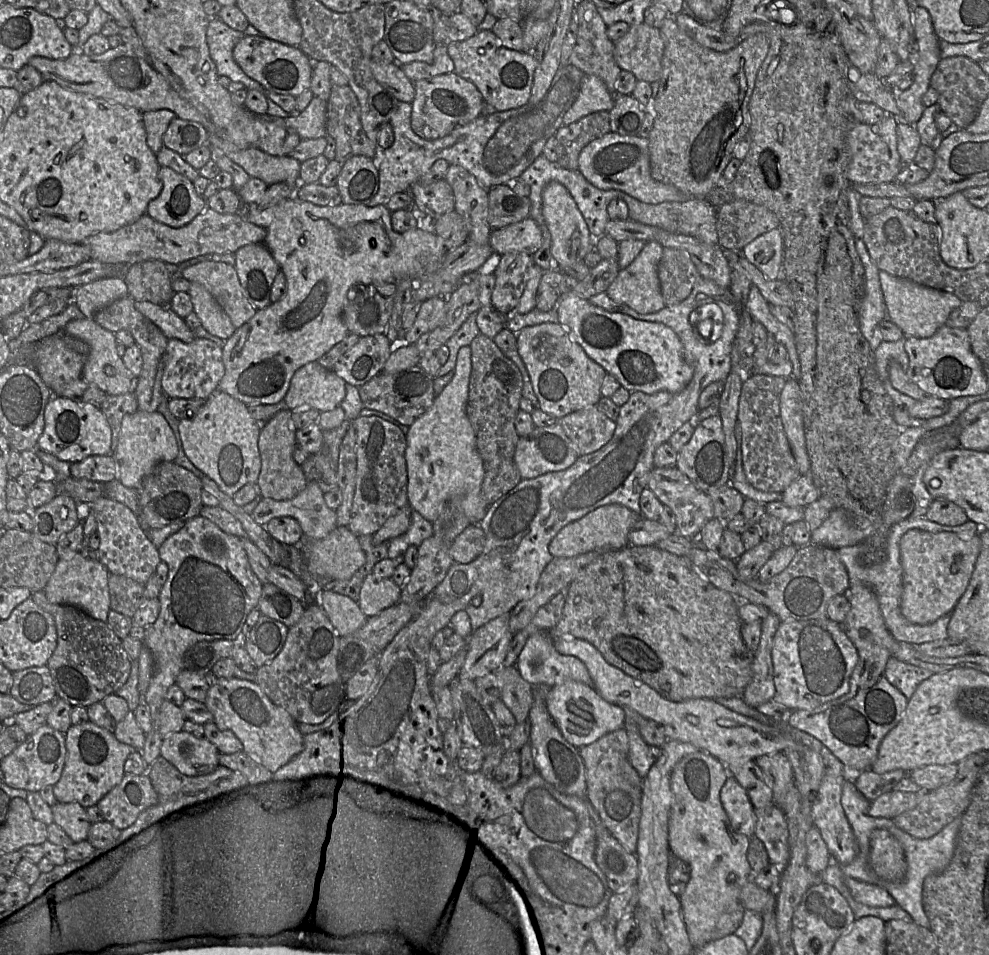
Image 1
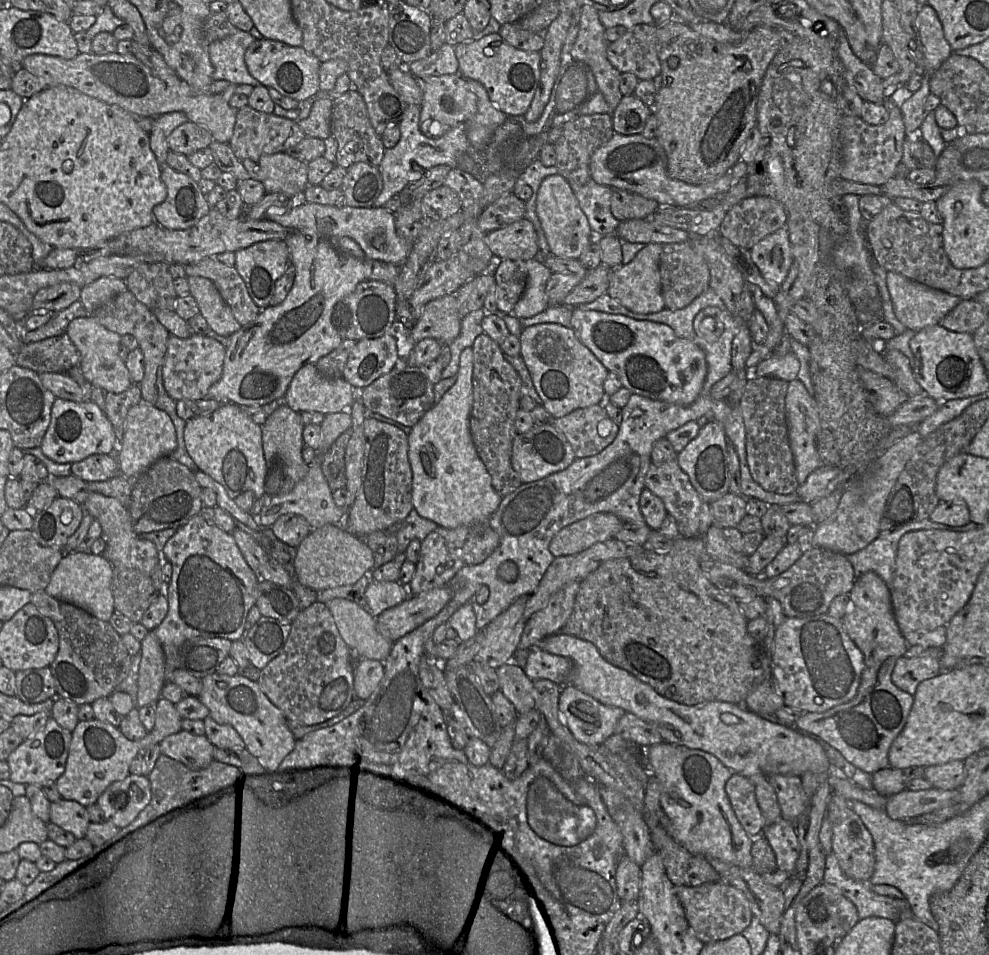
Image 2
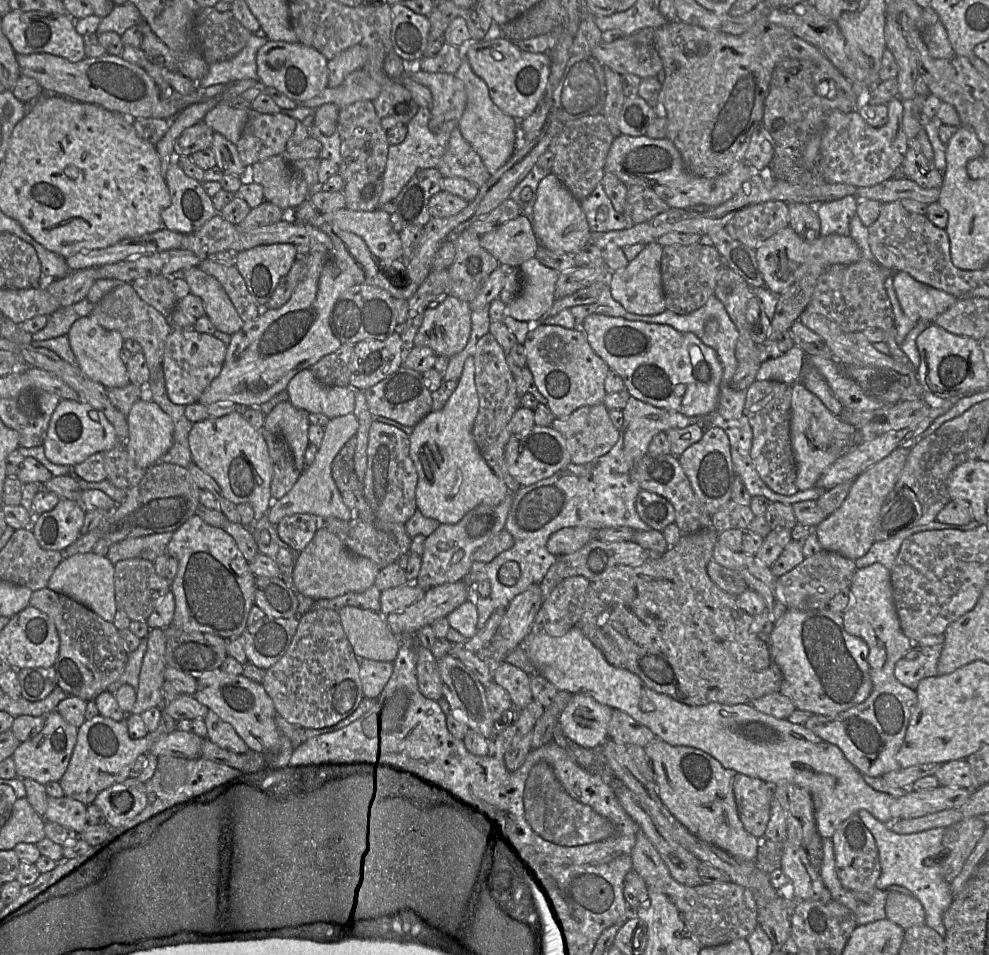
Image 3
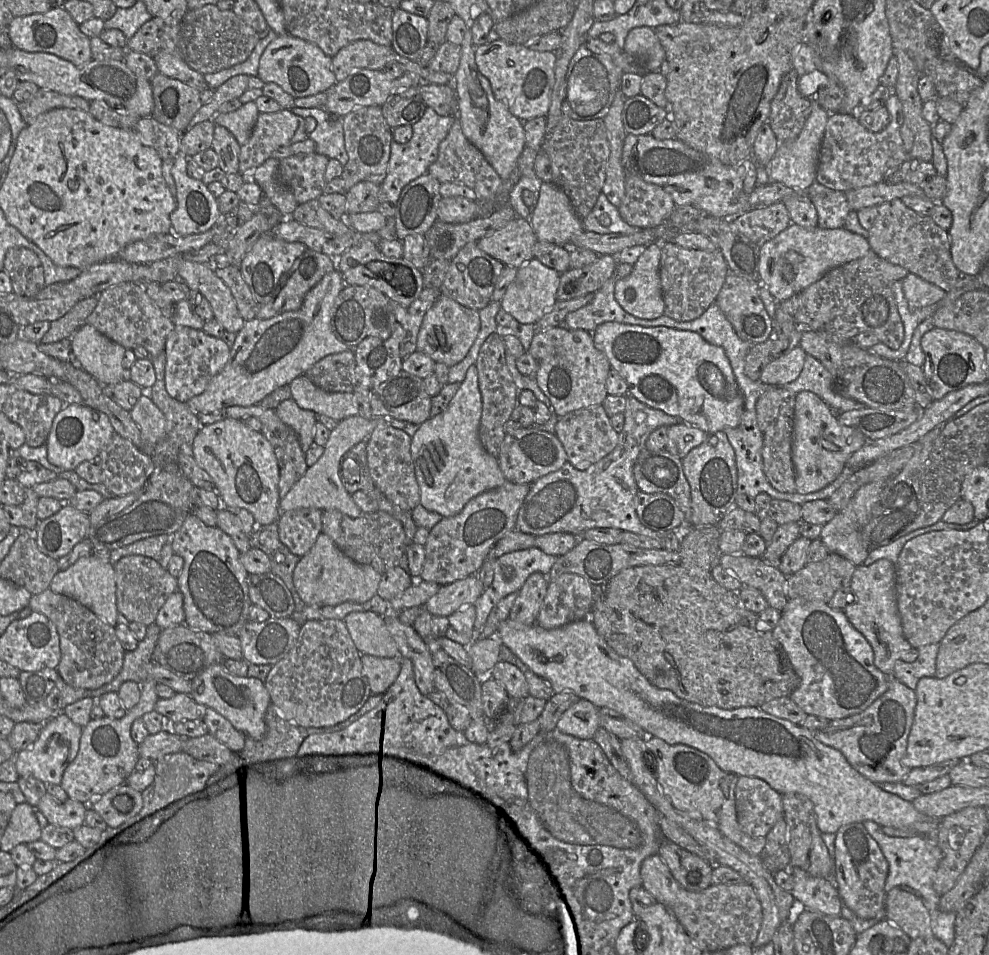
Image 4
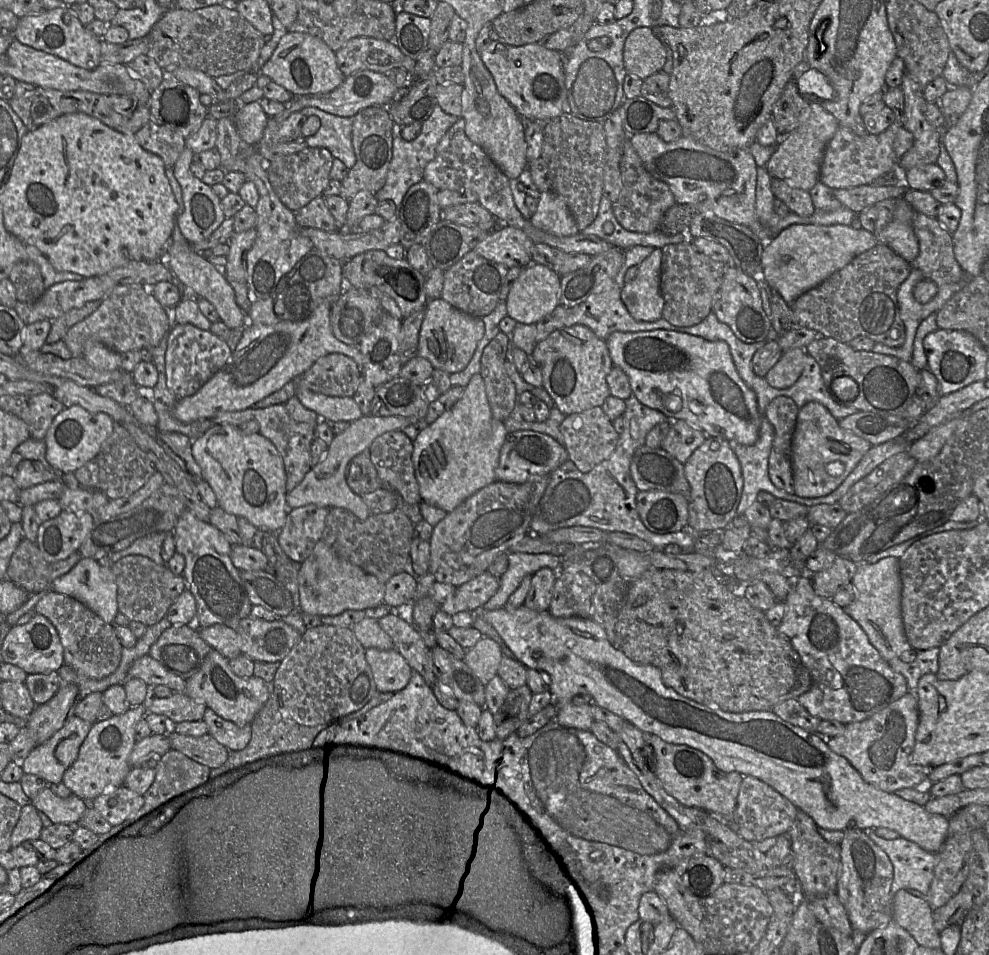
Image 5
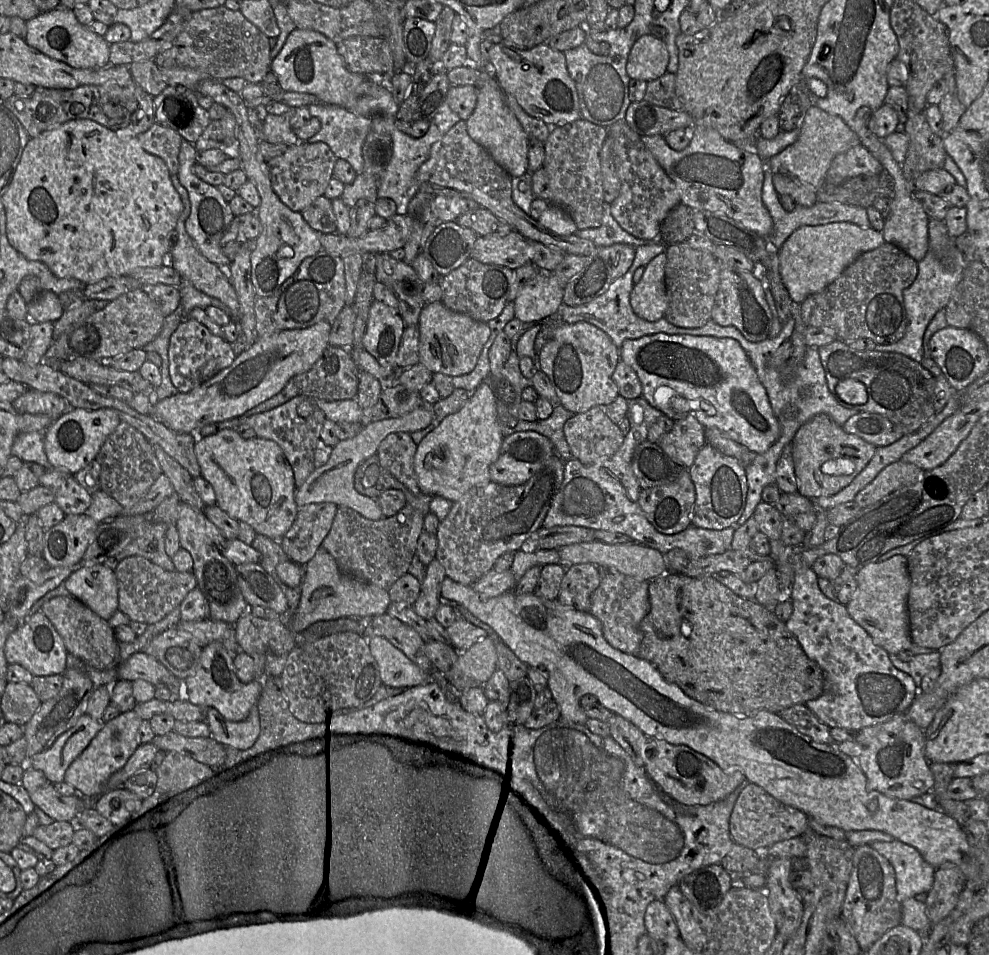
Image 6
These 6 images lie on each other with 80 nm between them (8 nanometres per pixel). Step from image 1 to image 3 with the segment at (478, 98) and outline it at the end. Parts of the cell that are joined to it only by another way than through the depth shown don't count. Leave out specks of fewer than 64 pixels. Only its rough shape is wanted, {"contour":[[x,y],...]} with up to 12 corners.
{"contour":[[414,71],[432,94],[428,127],[462,116],[467,94],[455,74]]}

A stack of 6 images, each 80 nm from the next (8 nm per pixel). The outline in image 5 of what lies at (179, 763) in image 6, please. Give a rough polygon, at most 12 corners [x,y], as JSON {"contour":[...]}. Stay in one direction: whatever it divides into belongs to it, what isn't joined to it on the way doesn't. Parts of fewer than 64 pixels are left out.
{"contour":[[170,749],[122,829],[207,783],[208,766]]}

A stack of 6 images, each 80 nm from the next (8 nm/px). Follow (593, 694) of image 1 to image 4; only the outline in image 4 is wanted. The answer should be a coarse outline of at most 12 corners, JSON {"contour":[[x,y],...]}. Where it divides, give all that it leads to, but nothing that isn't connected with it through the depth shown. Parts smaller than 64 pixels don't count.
{"contour":[[580,698],[558,721],[557,729],[594,739],[599,708]]}

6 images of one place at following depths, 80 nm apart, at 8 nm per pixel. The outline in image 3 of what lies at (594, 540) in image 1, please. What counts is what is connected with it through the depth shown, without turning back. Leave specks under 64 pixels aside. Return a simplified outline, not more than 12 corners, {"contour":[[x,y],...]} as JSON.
{"contour":[[587,527],[562,528],[549,537],[547,551],[573,553],[595,538]]}

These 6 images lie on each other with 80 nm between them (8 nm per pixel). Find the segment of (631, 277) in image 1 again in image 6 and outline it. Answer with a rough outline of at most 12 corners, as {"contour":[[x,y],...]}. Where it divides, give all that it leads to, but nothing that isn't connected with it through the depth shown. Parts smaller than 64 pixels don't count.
{"contour":[[665,253],[644,267],[630,304],[649,322],[668,307]]}

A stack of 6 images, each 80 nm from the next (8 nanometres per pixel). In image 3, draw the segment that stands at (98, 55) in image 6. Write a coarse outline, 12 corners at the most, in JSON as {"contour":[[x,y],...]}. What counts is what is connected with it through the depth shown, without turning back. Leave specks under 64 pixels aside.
{"contour":[[13,11],[2,31],[16,54],[49,53],[79,62],[74,19]]}

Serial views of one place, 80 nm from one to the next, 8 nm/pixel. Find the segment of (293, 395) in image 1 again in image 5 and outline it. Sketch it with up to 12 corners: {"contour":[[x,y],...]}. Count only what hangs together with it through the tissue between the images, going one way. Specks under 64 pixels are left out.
{"contour":[[296,387],[295,396],[321,420],[352,422],[363,416],[353,397]]}

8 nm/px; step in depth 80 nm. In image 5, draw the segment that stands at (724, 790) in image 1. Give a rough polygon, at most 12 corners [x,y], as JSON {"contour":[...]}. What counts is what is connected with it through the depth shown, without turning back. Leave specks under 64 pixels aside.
{"contour":[[744,776],[728,824],[755,843],[787,834],[796,806]]}

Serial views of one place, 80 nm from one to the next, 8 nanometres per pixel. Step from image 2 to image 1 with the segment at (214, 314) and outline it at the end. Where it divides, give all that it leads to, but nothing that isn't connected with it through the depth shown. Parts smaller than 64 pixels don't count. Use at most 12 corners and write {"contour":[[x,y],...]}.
{"contour":[[190,282],[189,296],[201,326],[223,340],[237,330],[207,289]]}

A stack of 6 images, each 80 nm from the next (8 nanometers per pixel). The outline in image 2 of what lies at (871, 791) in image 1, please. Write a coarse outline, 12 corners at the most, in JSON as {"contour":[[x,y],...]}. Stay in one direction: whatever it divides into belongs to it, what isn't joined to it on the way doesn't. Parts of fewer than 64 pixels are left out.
{"contour":[[924,767],[885,768],[871,775],[873,790],[889,797],[923,778]]}

